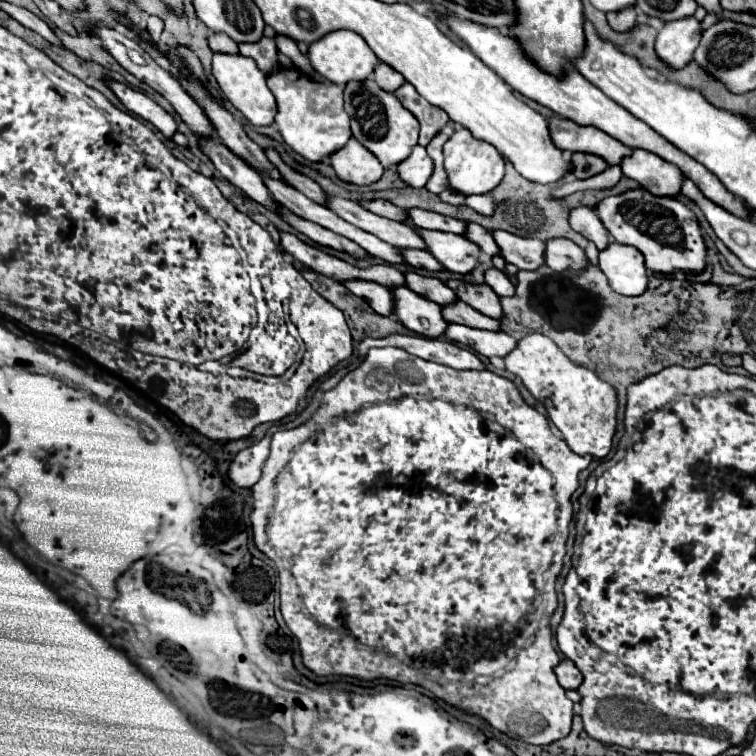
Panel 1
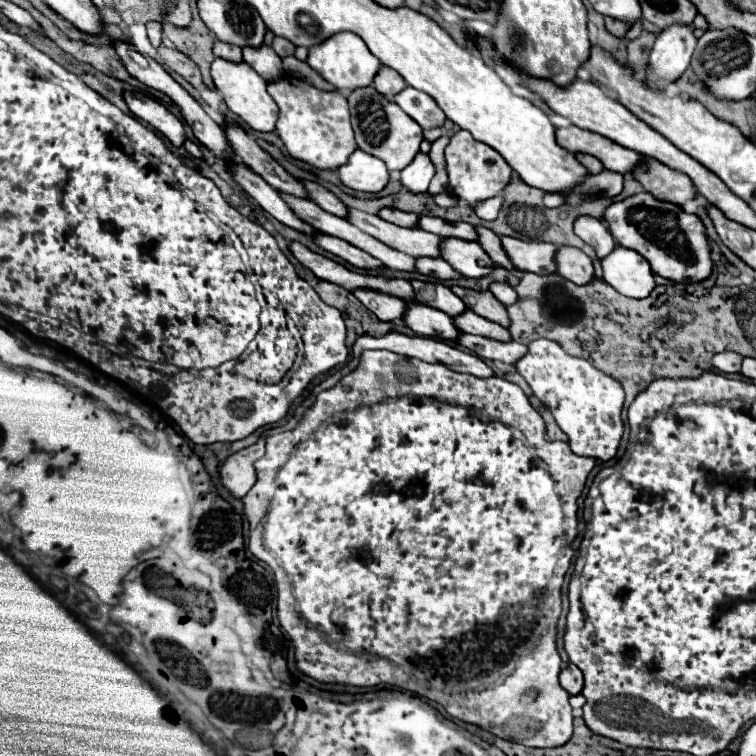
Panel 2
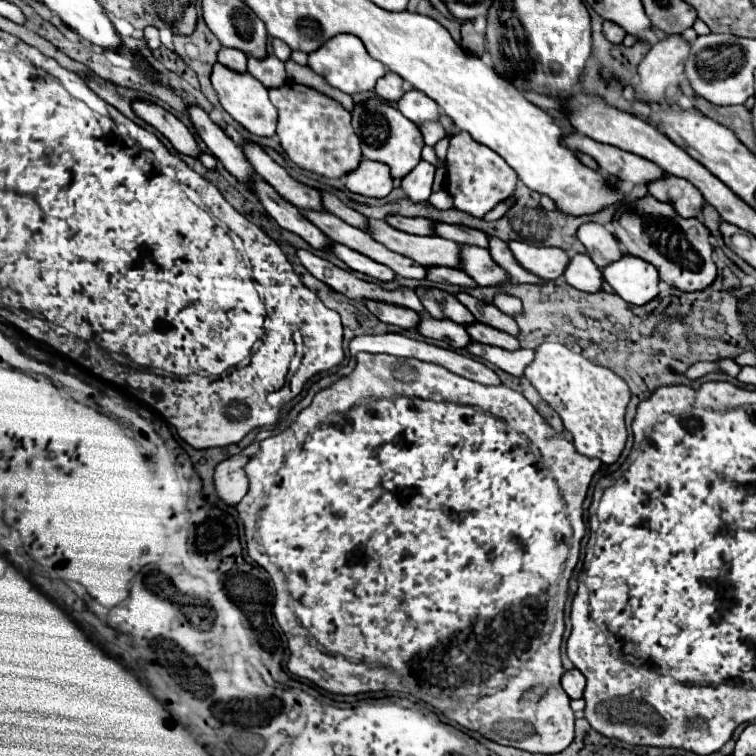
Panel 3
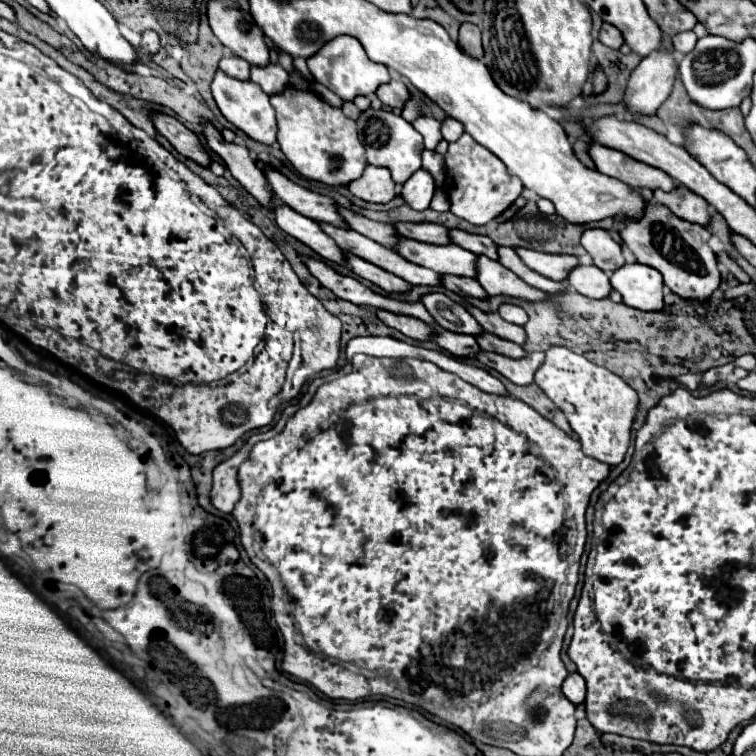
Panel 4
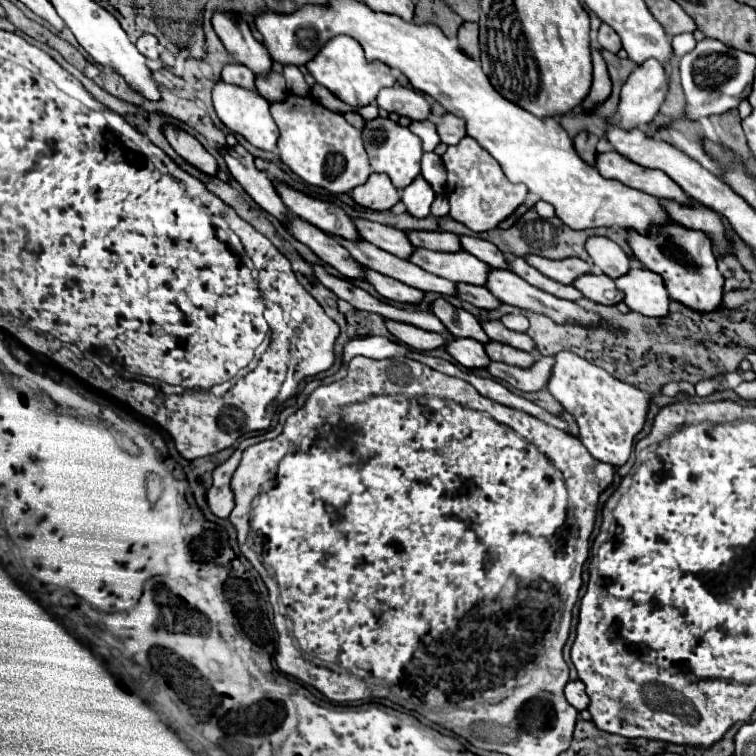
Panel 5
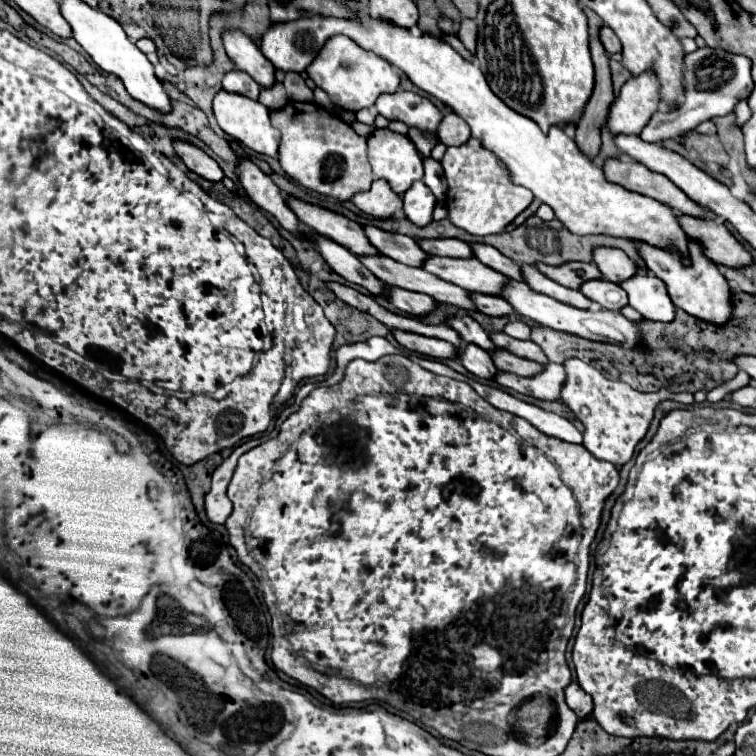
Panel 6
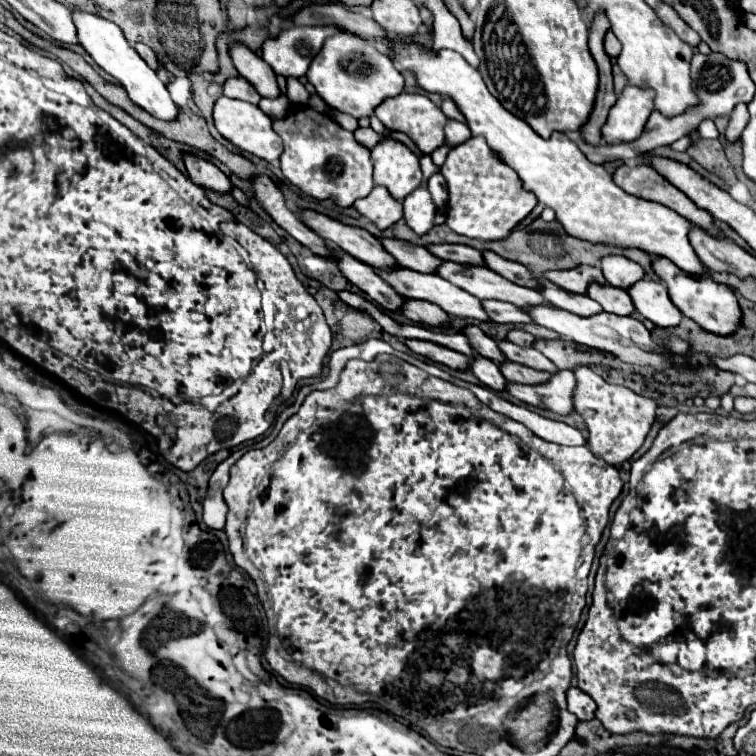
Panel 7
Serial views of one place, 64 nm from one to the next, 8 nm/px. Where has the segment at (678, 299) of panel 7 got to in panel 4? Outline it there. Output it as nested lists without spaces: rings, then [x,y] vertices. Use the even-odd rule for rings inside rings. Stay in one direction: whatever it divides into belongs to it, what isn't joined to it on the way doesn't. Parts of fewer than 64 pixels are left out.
[[[648,204],[642,220],[628,220],[620,226],[620,236],[638,262],[656,268],[664,276],[664,284],[684,300],[708,302],[720,286],[720,272],[716,268],[716,256],[708,246],[710,232],[704,226],[688,224],[674,216],[668,208]]]

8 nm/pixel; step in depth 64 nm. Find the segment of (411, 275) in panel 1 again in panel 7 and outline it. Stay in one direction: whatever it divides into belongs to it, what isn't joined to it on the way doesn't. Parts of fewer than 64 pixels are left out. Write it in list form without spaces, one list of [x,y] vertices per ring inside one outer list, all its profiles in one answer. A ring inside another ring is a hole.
[[[468,326],[466,332],[464,332],[472,344],[472,348],[480,354],[480,356],[488,356],[488,360],[496,362],[496,364],[502,364],[504,362],[504,354],[500,352],[496,340],[492,340],[490,336],[486,336],[478,326]]]

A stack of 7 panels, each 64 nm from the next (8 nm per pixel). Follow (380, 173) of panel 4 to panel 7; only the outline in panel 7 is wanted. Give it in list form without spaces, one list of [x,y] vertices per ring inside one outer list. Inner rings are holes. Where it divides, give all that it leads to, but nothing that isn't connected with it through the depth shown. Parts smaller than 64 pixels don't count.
[[[376,186],[366,198],[356,200],[354,208],[380,230],[394,226],[402,218],[402,204],[394,200],[382,186]]]

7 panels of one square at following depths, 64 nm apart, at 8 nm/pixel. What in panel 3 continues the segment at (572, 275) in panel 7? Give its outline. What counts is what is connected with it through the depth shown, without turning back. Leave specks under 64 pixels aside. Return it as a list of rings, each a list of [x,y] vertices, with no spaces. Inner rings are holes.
[[[508,242],[516,260],[532,274],[544,280],[556,280],[564,274],[568,266],[568,254],[560,248],[546,248],[546,246],[532,246],[526,242]]]

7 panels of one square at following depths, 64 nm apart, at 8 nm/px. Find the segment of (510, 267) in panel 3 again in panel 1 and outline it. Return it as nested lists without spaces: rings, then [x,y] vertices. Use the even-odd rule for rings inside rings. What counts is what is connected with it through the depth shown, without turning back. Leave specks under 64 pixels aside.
[[[468,224],[466,238],[472,240],[472,242],[476,242],[476,244],[480,244],[480,248],[482,248],[490,258],[500,256],[500,248],[498,248],[494,236],[492,236],[486,228],[482,228],[482,226],[478,226],[478,224]]]

